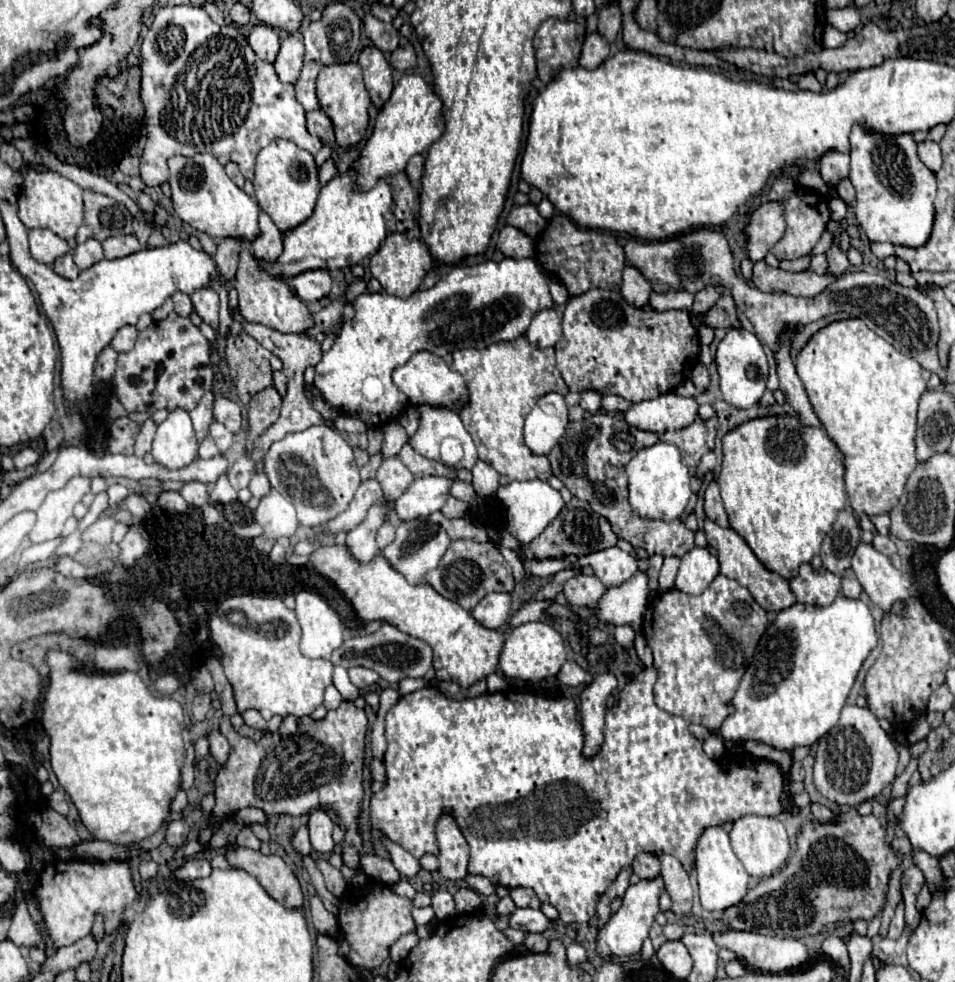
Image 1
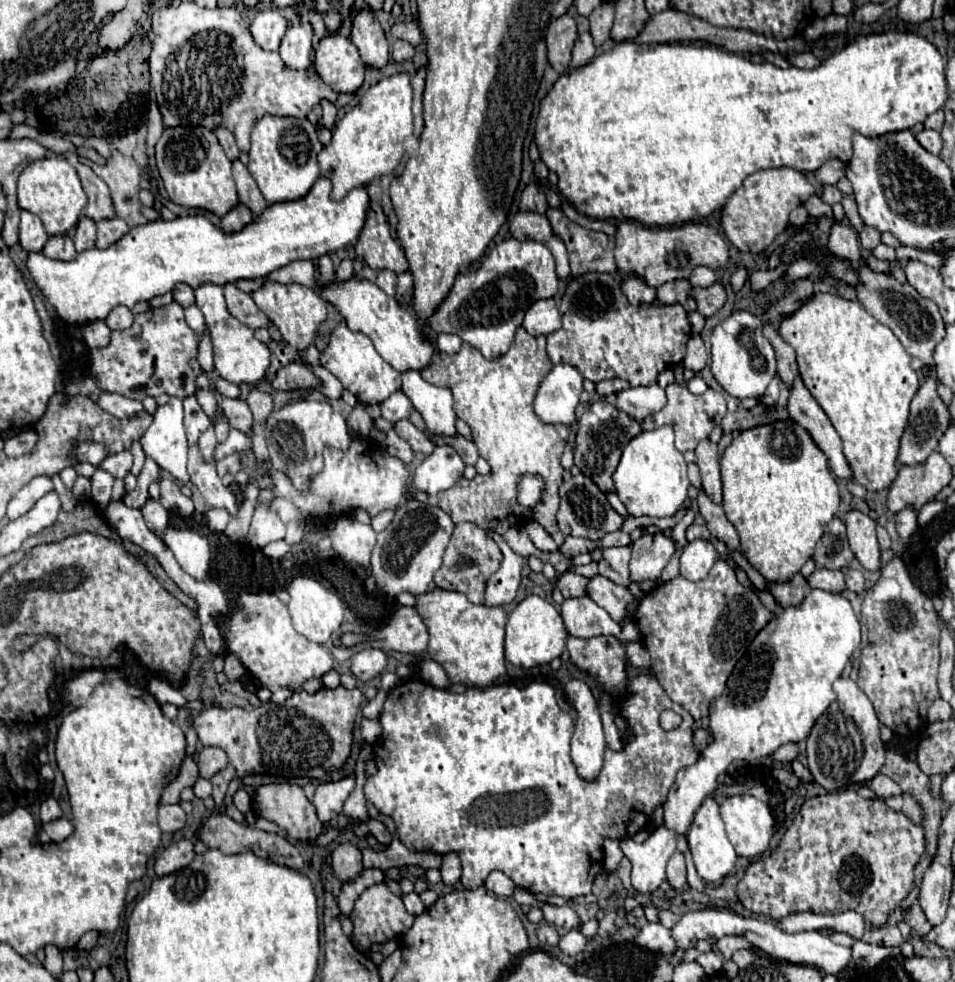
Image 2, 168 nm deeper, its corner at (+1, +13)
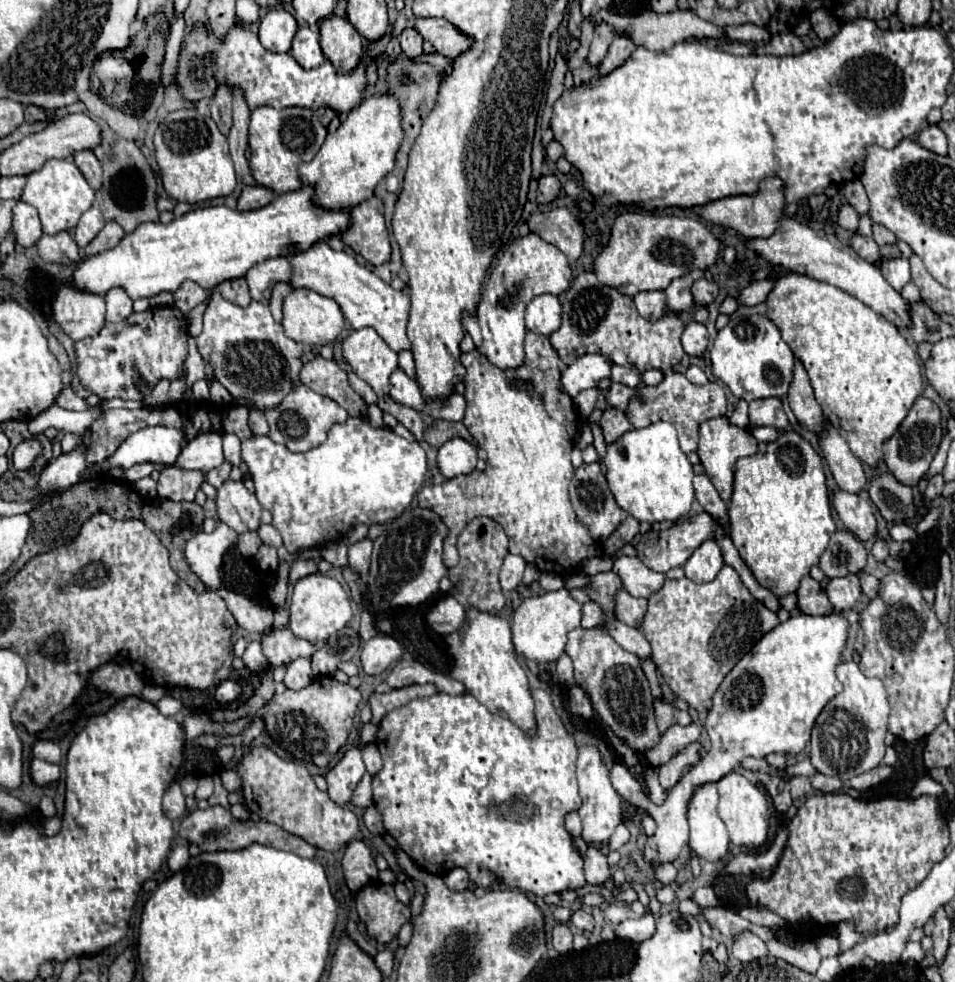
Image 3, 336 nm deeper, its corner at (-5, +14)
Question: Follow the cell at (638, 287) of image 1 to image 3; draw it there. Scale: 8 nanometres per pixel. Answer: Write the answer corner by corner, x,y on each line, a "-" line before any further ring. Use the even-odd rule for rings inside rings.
639,292
633,300
643,318
661,318
661,314
665,314
663,292

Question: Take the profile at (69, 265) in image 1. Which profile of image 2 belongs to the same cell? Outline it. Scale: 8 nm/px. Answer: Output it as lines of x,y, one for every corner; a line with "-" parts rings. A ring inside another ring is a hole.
53,235
53,237
49,237
49,241
41,249
41,253
45,257
61,259
61,261
71,261
77,255
77,251
73,247
73,239
67,237
67,235

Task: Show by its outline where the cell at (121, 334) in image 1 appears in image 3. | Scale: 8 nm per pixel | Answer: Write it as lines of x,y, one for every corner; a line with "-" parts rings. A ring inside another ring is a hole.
113,288
105,294
107,304
107,322
123,322
133,314
133,300
121,290

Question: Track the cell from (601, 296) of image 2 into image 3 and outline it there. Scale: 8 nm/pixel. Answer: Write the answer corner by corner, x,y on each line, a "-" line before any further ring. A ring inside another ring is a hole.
595,272
579,274
563,296
563,324
555,330
551,346
565,364
573,364
583,354
601,354
611,364
635,366
639,374
645,370
671,370
681,362
685,350
681,346
681,334
685,324
679,314
667,312
659,320
645,320
633,306
633,298
621,294
613,286
599,282

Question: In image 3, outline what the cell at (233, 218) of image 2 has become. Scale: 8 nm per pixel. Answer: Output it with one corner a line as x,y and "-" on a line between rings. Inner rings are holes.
245,186
241,196
239,196
237,210
247,212
247,210
263,208
263,206
267,206
273,200
273,196
275,194
269,188
263,188
263,186

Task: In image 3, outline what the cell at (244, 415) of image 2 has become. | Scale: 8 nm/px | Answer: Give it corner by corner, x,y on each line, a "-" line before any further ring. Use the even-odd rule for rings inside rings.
259,410
249,412
249,428
253,434
267,434
269,432
269,426
265,422
263,412
259,412

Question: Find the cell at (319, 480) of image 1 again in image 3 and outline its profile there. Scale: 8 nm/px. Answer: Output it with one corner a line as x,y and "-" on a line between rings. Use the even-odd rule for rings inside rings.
297,384
295,390
291,390
279,406
263,410
263,414
265,414
269,428
271,428
269,438
277,444
283,444
291,452
309,452
311,448
323,444
331,426
333,424
345,424
349,418
345,408
337,406
337,402
309,390
303,384

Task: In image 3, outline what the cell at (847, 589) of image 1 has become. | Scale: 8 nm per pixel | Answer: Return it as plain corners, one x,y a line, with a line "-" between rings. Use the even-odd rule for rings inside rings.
859,574
859,582
861,582
861,590
865,596
869,598
875,598
877,596
877,586
879,586
879,580
871,574

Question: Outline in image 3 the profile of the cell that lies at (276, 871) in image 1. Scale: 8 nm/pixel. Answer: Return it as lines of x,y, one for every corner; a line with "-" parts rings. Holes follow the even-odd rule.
209,806
207,810
195,810
191,814
187,814
181,822
181,830
179,834
183,838
187,838
189,842
195,842
201,850
205,852
217,852
217,850
243,850
247,846
251,846
253,842
263,844
263,846
273,846
277,850
289,850
295,854
301,854
301,858
313,858
315,856
315,848
309,846
303,838
297,838
293,834
289,834
287,830
281,830
281,826
271,824
271,822
239,822
231,816
229,810
225,810
223,806

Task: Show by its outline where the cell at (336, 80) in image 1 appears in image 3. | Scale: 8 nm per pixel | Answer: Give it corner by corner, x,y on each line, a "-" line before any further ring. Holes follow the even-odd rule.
329,16
321,24
321,48
339,74
355,70
363,60
363,38
339,16

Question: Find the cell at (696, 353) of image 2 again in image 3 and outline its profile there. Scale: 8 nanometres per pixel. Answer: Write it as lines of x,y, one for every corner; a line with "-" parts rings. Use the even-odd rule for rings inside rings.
689,322
685,326
685,332
681,336
681,344
683,350
691,356
691,358
701,358
707,350
709,344
709,336
707,336
707,328
699,322

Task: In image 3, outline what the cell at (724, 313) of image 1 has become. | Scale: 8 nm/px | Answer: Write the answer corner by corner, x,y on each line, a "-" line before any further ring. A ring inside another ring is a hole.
701,278
701,280
697,280
693,284
693,290
691,292
693,292
693,298
695,298
695,304
697,306
701,306
701,304
703,306
709,306
719,296
719,286
715,282
709,282
709,280

